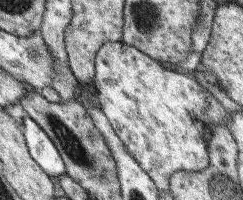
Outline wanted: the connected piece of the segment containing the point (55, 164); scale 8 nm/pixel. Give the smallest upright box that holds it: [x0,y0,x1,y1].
[21,115,65,176]

